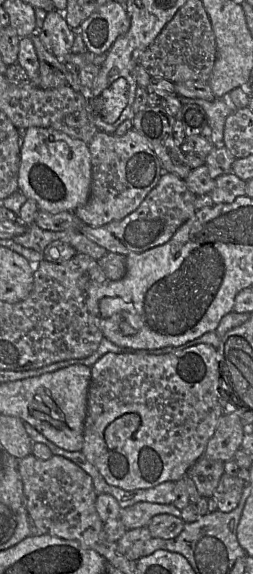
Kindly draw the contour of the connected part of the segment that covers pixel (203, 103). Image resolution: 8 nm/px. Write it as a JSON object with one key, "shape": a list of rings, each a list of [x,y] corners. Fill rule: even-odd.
{"shape":[[[179,96],[179,98],[182,105],[197,104],[203,108],[208,118],[208,125],[212,129],[214,146],[224,146],[223,132],[225,121],[226,118],[236,110],[236,108],[230,104],[228,98],[215,98],[211,101],[181,96]]]}

